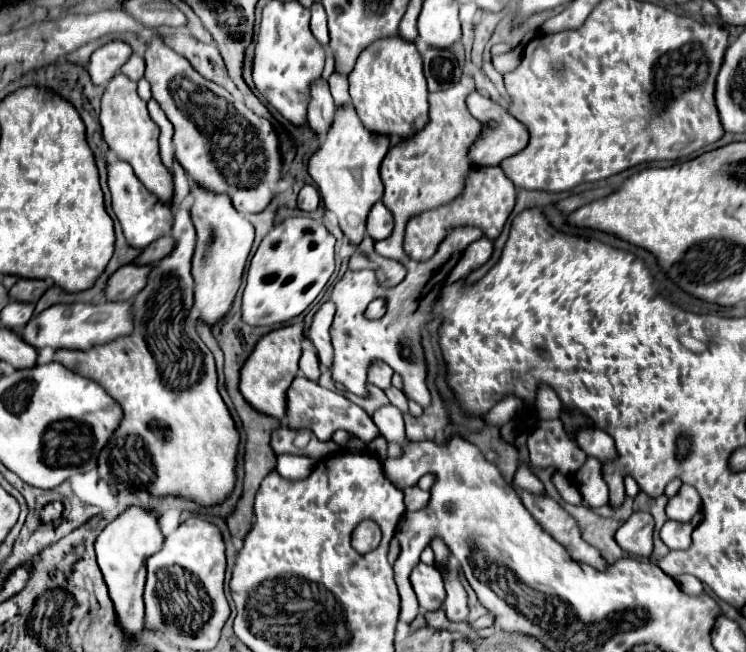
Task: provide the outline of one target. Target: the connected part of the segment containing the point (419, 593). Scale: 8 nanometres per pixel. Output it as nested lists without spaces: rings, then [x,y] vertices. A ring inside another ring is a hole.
[[[418,563],[410,575],[414,593],[418,597],[418,603],[426,611],[442,609],[444,605],[444,581],[440,577],[440,571],[432,565]]]

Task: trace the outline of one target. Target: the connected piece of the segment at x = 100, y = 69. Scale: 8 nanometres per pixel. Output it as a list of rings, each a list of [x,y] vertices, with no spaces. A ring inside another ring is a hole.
[[[114,39],[102,45],[100,49],[96,49],[88,63],[88,73],[94,85],[106,85],[120,71],[120,67],[128,61],[130,55],[132,55],[132,47],[120,39]]]

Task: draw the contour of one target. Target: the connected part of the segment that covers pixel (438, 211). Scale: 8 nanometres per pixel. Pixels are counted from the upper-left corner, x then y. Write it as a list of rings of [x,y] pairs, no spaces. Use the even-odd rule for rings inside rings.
[[[472,167],[466,175],[462,193],[452,203],[440,205],[436,209],[428,209],[408,221],[404,251],[416,261],[424,261],[432,257],[432,251],[436,251],[436,245],[440,245],[446,233],[460,225],[478,227],[482,229],[484,237],[496,239],[514,209],[514,199],[516,199],[516,187],[500,167]]]

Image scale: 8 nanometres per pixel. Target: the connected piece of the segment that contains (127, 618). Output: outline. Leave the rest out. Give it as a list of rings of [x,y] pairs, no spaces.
[[[130,505],[124,513],[120,513],[112,523],[104,527],[104,531],[96,539],[96,557],[104,581],[110,591],[110,599],[114,601],[118,623],[132,635],[142,629],[144,615],[144,581],[146,581],[146,559],[162,549],[164,535],[160,531],[158,517],[152,509]]]

